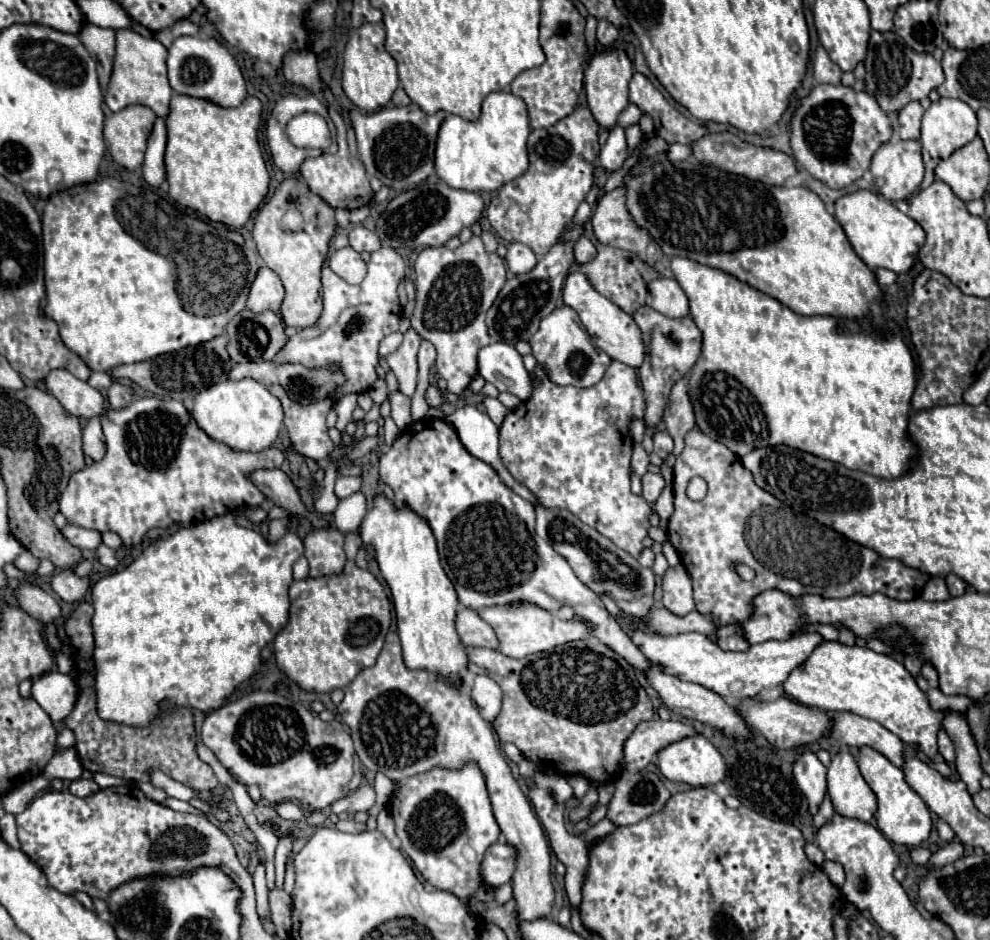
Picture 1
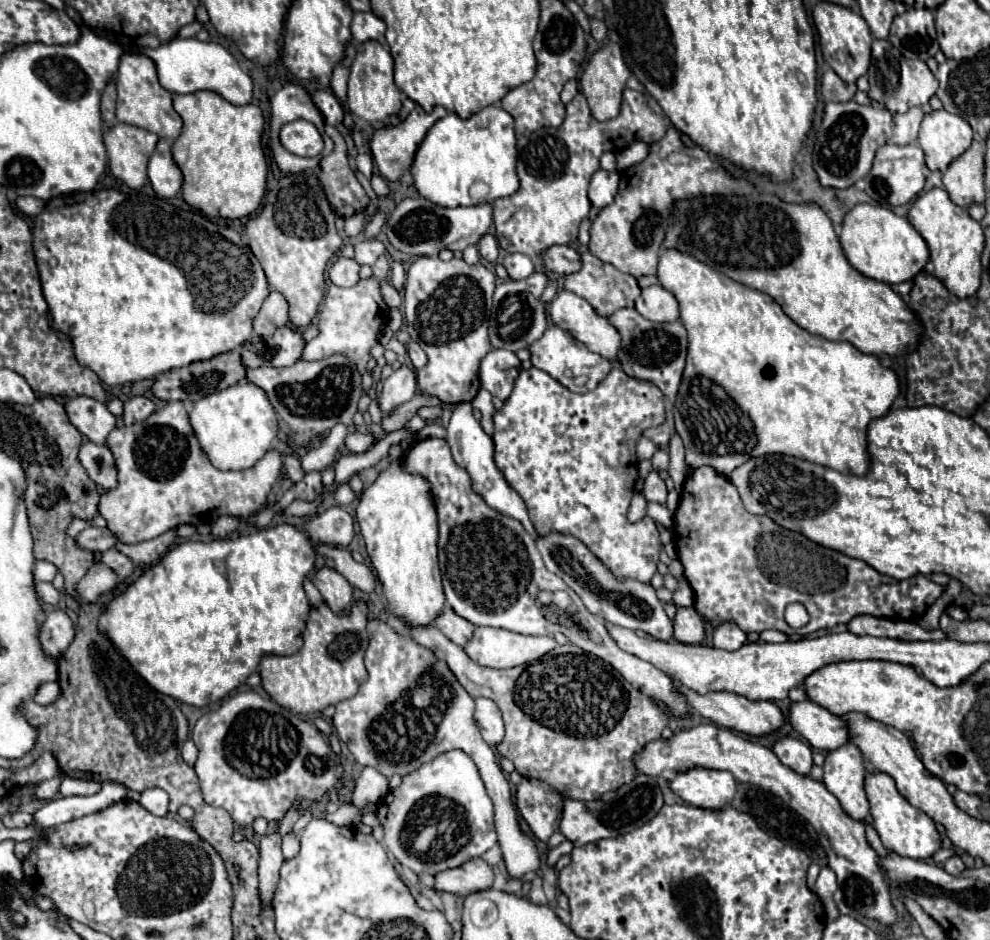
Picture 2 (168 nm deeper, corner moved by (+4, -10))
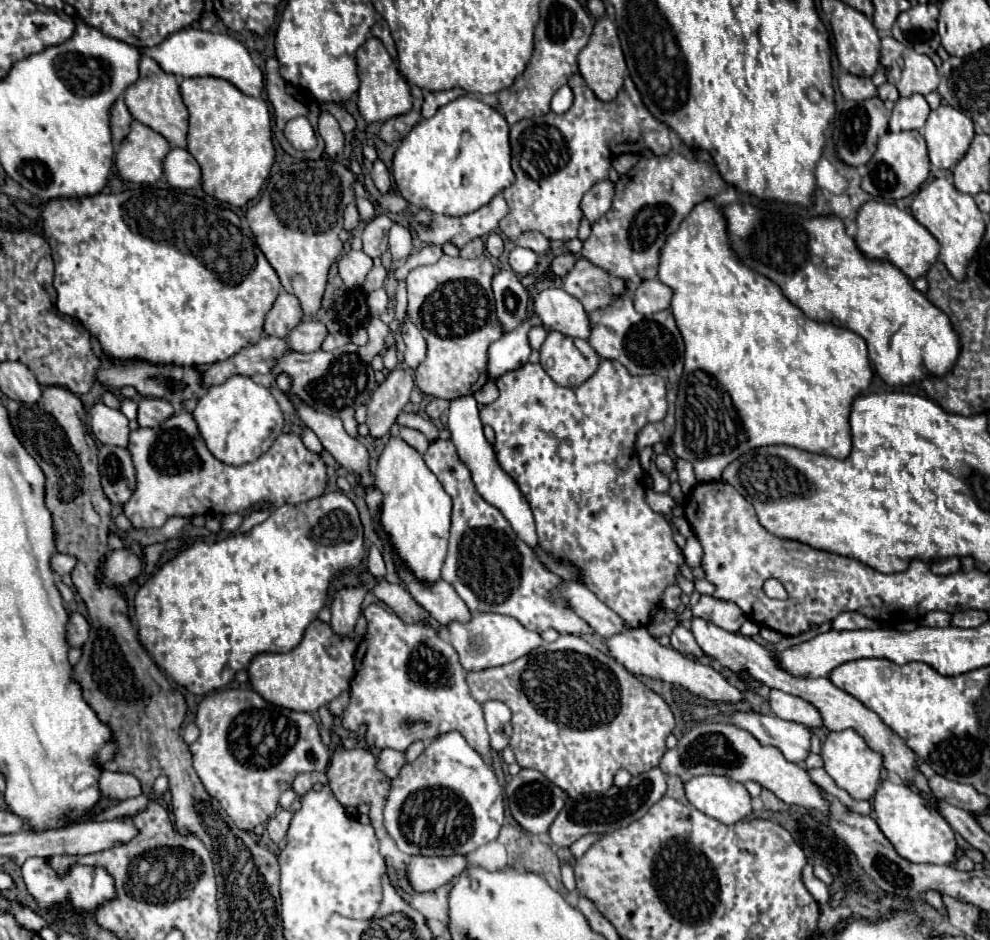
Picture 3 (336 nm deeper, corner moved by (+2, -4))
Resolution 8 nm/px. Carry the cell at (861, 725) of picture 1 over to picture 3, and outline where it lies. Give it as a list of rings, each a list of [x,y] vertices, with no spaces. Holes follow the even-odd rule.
[[[773,689],[769,695],[769,703],[771,703],[773,713],[785,721],[801,723],[809,729],[823,727],[821,725],[821,713],[817,713],[817,709],[813,709],[813,705],[809,705],[809,701],[805,701],[801,697]]]

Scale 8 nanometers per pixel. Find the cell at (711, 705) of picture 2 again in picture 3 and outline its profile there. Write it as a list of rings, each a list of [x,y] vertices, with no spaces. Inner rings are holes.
[[[631,629],[627,633],[621,633],[621,635],[615,635],[615,637],[609,637],[605,639],[611,655],[623,665],[627,667],[629,671],[633,671],[635,675],[649,675],[653,679],[661,679],[673,687],[681,687],[683,691],[695,695],[695,697],[701,697],[701,699],[707,699],[707,701],[723,701],[723,703],[741,703],[743,701],[743,693],[729,685],[721,673],[717,673],[711,665],[703,665],[699,661],[695,661],[693,657],[687,657],[683,653],[677,653],[675,649],[667,649],[663,645],[659,645],[647,629]]]

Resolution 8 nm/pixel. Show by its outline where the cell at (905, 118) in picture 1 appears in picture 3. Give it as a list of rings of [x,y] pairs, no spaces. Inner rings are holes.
[[[911,95],[907,99],[899,99],[893,107],[893,115],[889,121],[891,131],[913,131],[921,129],[929,115],[929,105],[923,95]]]

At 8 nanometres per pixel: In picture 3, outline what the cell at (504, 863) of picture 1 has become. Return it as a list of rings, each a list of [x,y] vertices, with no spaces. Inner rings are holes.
[[[463,855],[451,857],[411,857],[407,865],[409,881],[415,891],[435,891],[447,885],[453,877],[461,875],[469,867]]]

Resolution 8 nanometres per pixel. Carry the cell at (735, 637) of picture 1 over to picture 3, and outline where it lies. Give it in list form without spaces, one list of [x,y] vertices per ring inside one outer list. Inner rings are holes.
[[[701,595],[699,603],[693,607],[693,617],[697,617],[697,615],[701,619],[715,623],[717,627],[721,627],[729,633],[739,633],[741,625],[745,623],[745,615],[741,613],[741,609],[735,603],[719,601],[709,595]]]

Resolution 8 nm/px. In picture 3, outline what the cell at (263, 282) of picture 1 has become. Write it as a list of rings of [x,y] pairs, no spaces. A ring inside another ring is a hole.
[[[281,291],[265,317],[265,333],[273,337],[287,337],[289,331],[301,323],[301,319],[303,311],[297,297]]]

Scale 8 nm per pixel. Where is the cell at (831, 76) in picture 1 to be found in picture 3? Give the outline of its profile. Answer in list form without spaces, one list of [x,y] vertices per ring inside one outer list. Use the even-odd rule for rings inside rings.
[[[843,71],[837,81],[839,81],[839,91],[845,99],[861,101],[861,99],[869,99],[877,95],[877,87],[871,83],[871,79],[863,79]]]

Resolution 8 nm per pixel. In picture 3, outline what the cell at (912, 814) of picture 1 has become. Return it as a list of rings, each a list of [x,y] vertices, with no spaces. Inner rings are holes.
[[[889,779],[881,781],[873,799],[873,809],[877,815],[879,829],[903,859],[911,863],[935,863],[935,865],[947,865],[955,861],[957,843],[953,829],[935,809],[927,807],[925,799],[919,793],[915,793],[907,785],[893,783]]]

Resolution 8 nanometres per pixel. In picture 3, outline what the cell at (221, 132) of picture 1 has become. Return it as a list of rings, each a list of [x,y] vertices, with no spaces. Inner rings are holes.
[[[215,77],[183,79],[181,97],[189,111],[187,151],[201,167],[203,191],[217,201],[243,207],[259,195],[275,161],[267,101],[243,95],[229,81]]]

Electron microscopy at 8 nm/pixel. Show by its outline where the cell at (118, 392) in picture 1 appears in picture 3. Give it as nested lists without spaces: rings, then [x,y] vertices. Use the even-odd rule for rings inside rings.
[[[143,397],[137,409],[139,427],[157,427],[167,417],[173,415],[173,407],[169,401],[157,401],[155,397]]]

